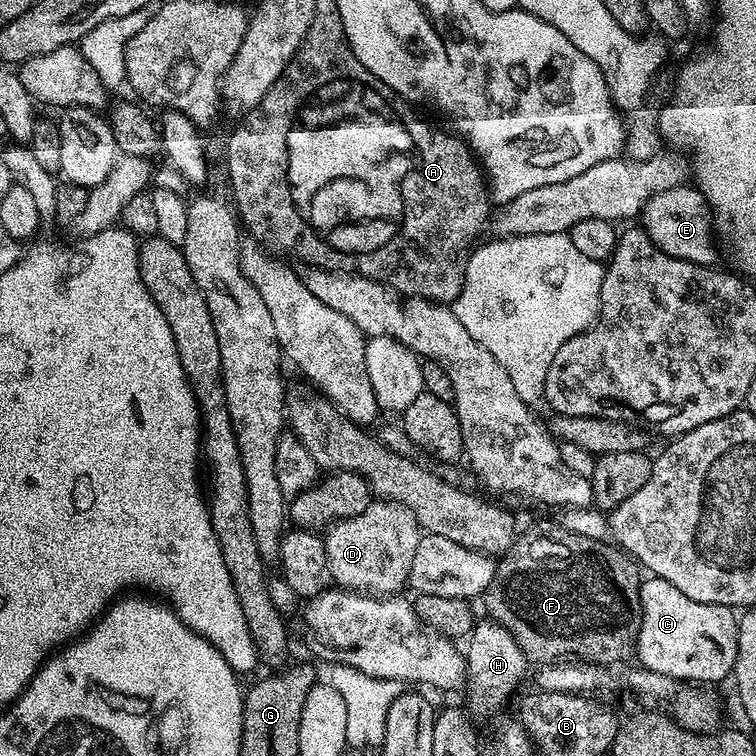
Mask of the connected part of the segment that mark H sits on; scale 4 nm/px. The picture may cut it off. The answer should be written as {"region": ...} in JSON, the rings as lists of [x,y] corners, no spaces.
{"region":[[[490,618],[473,627],[466,643],[466,688],[469,688],[466,708],[473,717],[488,716],[498,711],[507,702],[508,695],[523,682],[530,662],[526,654],[522,654],[522,646],[514,642],[510,630]]]}

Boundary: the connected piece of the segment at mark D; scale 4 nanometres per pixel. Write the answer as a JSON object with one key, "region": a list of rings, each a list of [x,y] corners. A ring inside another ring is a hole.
{"region":[[[379,498],[373,499],[362,514],[358,514],[349,520],[339,520],[327,529],[323,537],[326,558],[328,559],[328,569],[333,581],[341,589],[367,594],[377,598],[388,598],[393,594],[400,594],[408,584],[408,575],[414,566],[414,554],[418,550],[418,542],[422,535],[420,523],[406,510],[406,506],[392,504],[388,500]]]}

